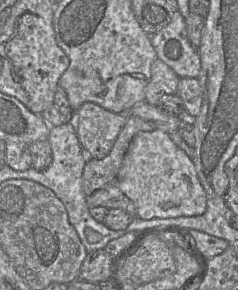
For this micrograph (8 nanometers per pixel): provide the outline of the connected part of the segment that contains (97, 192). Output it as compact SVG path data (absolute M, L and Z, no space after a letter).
M127 116L127 121L119 132L108 155L102 159L88 158L82 179L83 190L89 208L97 206L104 206L108 209L118 208L127 212L132 218L137 217L137 210L134 203L118 187L117 174L133 136L140 131L153 131L155 129L155 125L151 122L137 116Z

